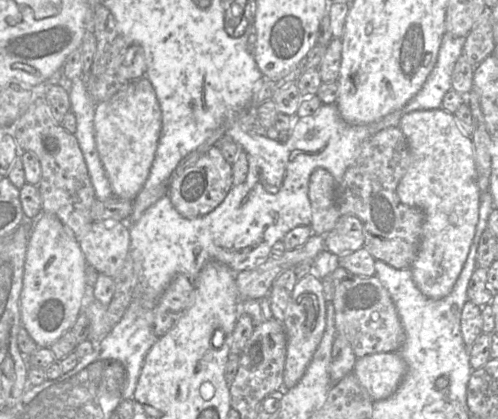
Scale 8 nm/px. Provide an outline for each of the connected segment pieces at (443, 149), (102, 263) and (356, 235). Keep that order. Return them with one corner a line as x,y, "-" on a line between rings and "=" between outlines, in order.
442,108
405,114
399,128
408,142
410,163
397,186
397,195
404,205
419,208
424,214
420,247
410,269
414,283
422,294
431,299
441,299
452,291
457,281
478,221
481,191
477,182
473,143
471,137
462,132
454,114
=
126,221
94,222
83,235
78,236
78,242
87,264
96,268
99,273
115,277
122,268
130,248
129,225
=
341,215
324,240
325,249
334,255
354,252
364,246
363,224
354,215

